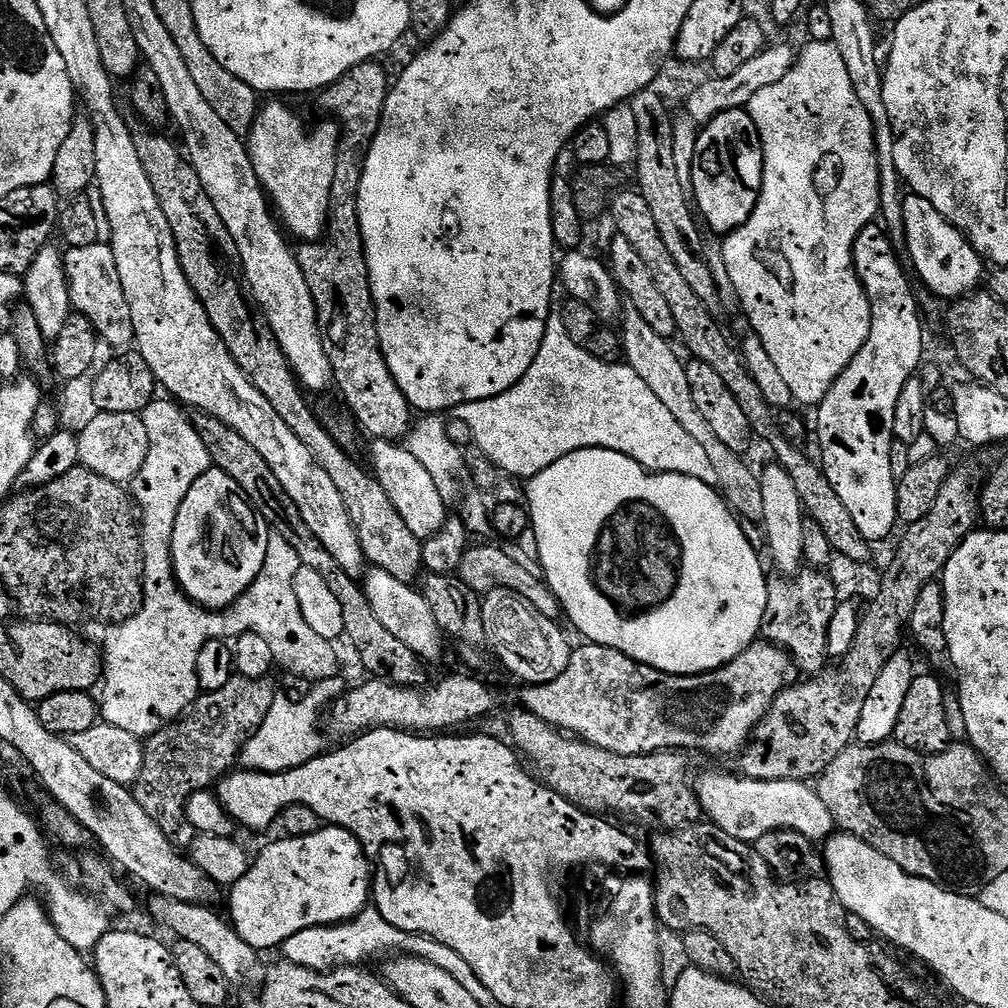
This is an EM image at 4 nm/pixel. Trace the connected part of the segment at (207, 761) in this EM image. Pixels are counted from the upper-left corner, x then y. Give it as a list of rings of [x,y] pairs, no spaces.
[[[233,674],[222,690],[204,692],[176,723],[147,737],[144,769],[134,785],[138,806],[165,821],[183,821],[188,799],[199,792],[209,791],[237,767],[246,742],[258,726],[262,726],[266,714],[270,714],[270,706],[274,706],[278,689],[272,682],[268,678],[251,680]]]

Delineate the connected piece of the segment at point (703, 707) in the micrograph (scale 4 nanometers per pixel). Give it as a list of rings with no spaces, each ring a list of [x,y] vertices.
[[[584,642],[581,645],[581,648],[579,646],[573,647],[570,662],[566,666],[566,670],[562,670],[562,674],[558,674],[558,678],[554,678],[549,684],[529,684],[521,687],[520,700],[524,703],[521,705],[527,711],[534,713],[538,718],[542,718],[545,722],[551,724],[552,727],[559,728],[561,732],[575,734],[585,744],[592,744],[596,748],[612,753],[613,756],[647,756],[649,752],[683,750],[688,754],[705,752],[708,756],[733,755],[732,757],[735,757],[743,752],[744,745],[748,743],[752,731],[756,729],[756,725],[762,722],[762,718],[770,710],[770,706],[774,702],[774,698],[778,698],[780,692],[785,692],[786,689],[793,687],[798,680],[798,669],[794,661],[792,661],[791,654],[784,651],[783,648],[767,642],[754,643],[745,652],[735,656],[730,663],[724,664],[712,672],[703,672],[693,676],[671,676],[668,672],[660,672],[656,668],[639,664],[634,658],[630,658],[618,650],[607,648],[601,644]]]

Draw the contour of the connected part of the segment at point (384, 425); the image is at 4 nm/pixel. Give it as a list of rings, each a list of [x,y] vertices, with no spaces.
[[[369,62],[354,66],[341,80],[319,93],[320,104],[328,111],[325,113],[340,126],[343,147],[338,153],[340,161],[336,166],[336,177],[332,187],[332,210],[328,218],[326,238],[319,242],[301,243],[296,252],[296,260],[302,266],[302,274],[306,274],[306,286],[310,286],[310,294],[314,298],[326,358],[330,358],[332,378],[335,387],[337,389],[340,387],[340,392],[344,395],[349,410],[352,411],[351,419],[361,429],[364,427],[372,440],[400,442],[405,439],[414,424],[414,409],[408,403],[406,394],[398,390],[398,382],[394,382],[390,374],[390,366],[386,366],[386,358],[380,349],[376,308],[372,304],[372,291],[368,285],[368,263],[364,257],[364,239],[356,209],[356,191],[360,189],[360,174],[364,159],[368,156],[370,146],[380,128],[380,119],[384,113],[389,87],[390,76],[388,80],[387,70],[380,65],[380,62]]]

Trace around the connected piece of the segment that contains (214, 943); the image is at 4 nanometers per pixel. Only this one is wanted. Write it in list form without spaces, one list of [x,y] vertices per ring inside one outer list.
[[[153,895],[152,901],[148,904],[148,912],[165,928],[168,932],[173,932],[173,937],[194,942],[194,946],[199,946],[201,950],[206,950],[214,962],[222,969],[222,974],[226,974],[229,982],[244,980],[256,968],[257,949],[251,948],[227,919],[224,920],[216,913],[213,907],[202,904],[190,904],[188,902],[178,902],[174,898]]]

